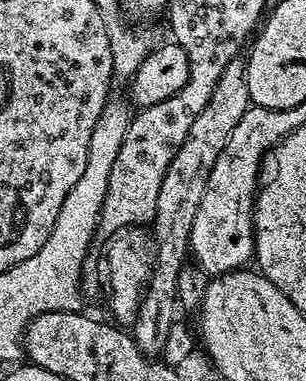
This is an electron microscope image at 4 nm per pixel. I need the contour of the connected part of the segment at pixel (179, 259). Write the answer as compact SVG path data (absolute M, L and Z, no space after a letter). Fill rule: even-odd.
M245 59L228 62L224 74L220 74L220 82L216 82L216 90L212 90L208 106L204 106L196 122L192 122L188 138L184 138L180 150L176 150L176 158L172 158L172 166L168 166L168 174L164 174L152 221L153 268L132 325L136 346L145 356L154 358L166 349L169 328L176 320L174 312L179 311L176 278L180 278L182 265L188 260L192 221L196 218L196 210L200 210L200 198L204 198L208 174L212 174L212 166L216 166L216 158L220 158L228 134L236 130L236 122L240 122L251 107Z

